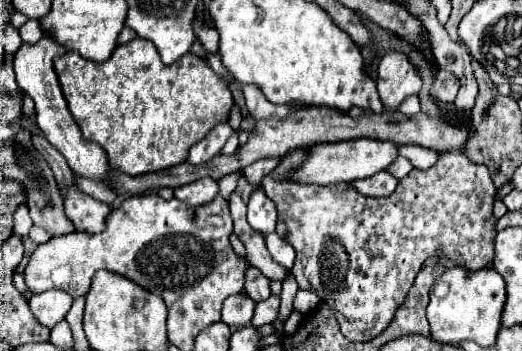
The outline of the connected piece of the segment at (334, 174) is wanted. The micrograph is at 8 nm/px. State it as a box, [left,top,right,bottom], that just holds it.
[293,138,399,184]

